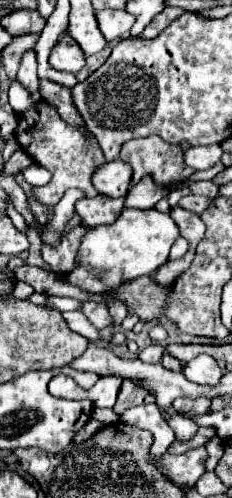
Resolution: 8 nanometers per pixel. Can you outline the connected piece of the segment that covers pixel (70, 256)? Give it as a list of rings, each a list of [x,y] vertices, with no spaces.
[[[78,225],[70,233],[66,233],[54,247],[42,242],[42,259],[50,265],[54,273],[70,273],[76,263],[76,251],[78,251],[78,241],[82,241],[84,231],[88,227]]]

